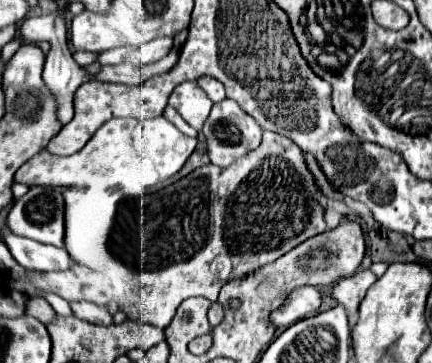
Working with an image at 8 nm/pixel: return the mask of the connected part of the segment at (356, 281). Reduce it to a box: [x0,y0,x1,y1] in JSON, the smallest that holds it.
[331,269,377,327]

